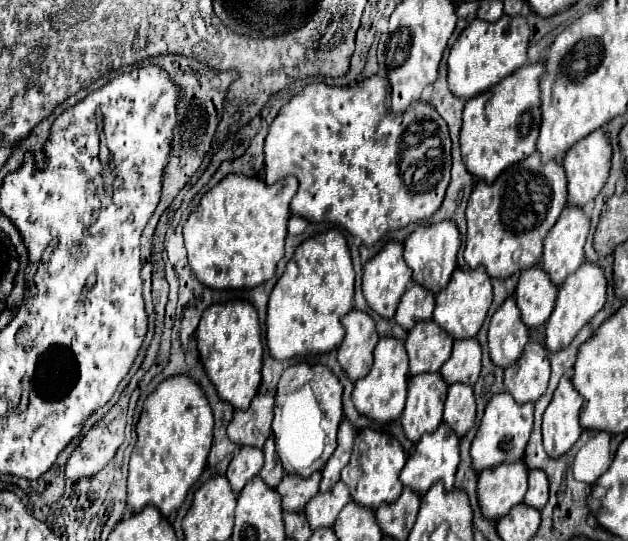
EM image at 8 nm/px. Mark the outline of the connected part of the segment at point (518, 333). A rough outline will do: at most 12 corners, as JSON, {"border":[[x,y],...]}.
{"border":[[514,296],[494,312],[490,358],[500,368],[518,360],[528,342]]}

